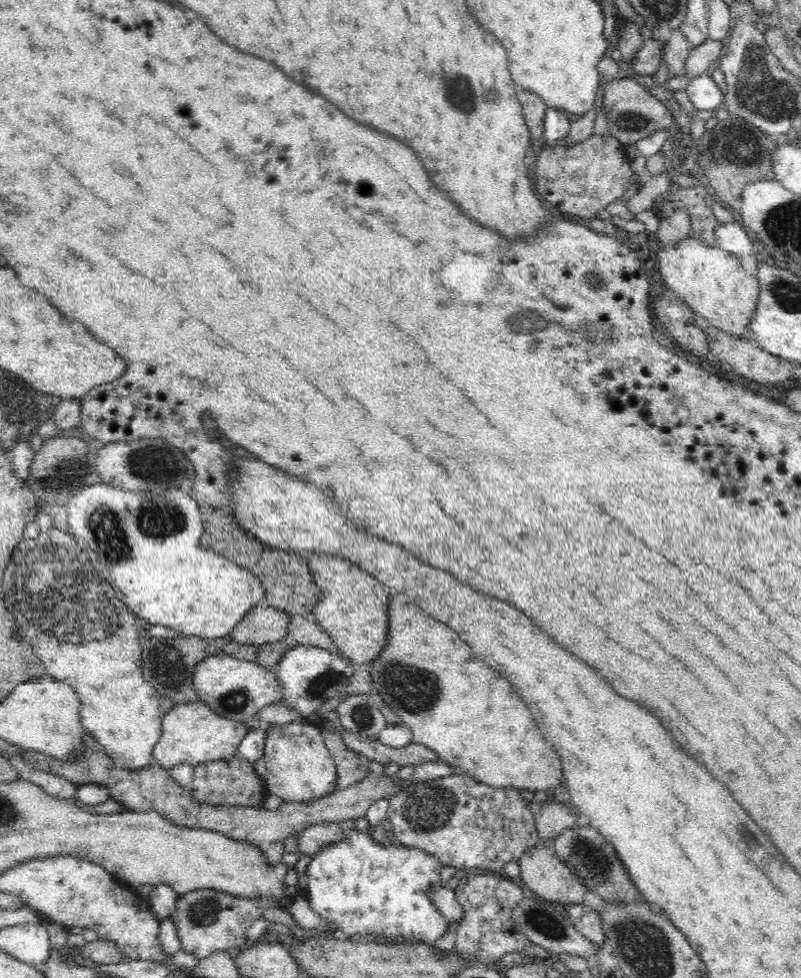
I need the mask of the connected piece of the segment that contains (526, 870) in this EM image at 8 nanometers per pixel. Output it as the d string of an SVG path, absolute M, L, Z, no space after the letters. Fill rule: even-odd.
M538 842L526 850L517 862L520 869L520 883L525 887L528 894L565 904L578 904L590 900L589 888L585 883L580 882L578 875L570 870L559 859L559 856L556 856L555 852L542 842Z

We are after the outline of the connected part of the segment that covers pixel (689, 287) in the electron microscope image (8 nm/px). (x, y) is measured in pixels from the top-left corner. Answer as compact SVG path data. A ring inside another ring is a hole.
M688 235L676 244L663 247L657 254L658 270L664 279L667 288L675 292L675 296L684 298L684 303L690 307L694 314L707 318L715 327L722 329L736 337L748 337L754 340L749 327L754 314L755 306L758 302L759 282L757 276L752 275L749 269L742 267L739 257L722 247L706 245L702 239Z

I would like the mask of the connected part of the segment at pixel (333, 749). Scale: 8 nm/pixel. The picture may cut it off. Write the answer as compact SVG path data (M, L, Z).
M331 722L320 727L320 734L335 760L336 790L356 785L370 772L371 760L362 753L350 750L339 735L339 730L335 730Z

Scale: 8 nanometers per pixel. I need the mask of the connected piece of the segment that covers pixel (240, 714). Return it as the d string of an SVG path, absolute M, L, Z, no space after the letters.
M210 656L194 667L192 688L197 691L199 702L205 702L216 714L230 720L244 721L265 706L278 703L282 698L273 670L262 668L255 660L238 660L232 656Z

